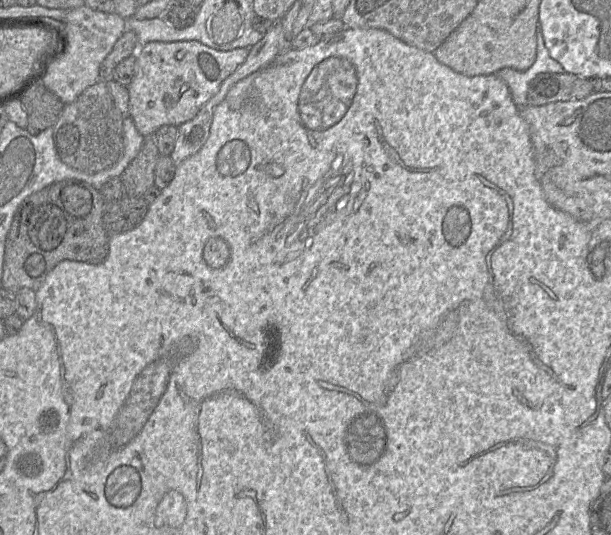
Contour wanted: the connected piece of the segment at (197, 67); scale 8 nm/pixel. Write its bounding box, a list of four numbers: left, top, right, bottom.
[128,41,248,137]

